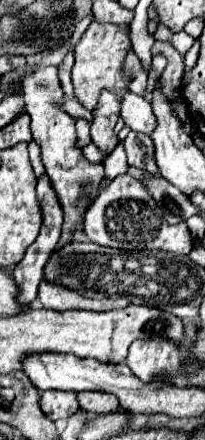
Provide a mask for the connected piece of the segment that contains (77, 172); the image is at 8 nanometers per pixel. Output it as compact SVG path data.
M56 66L36 68L32 74L28 74L24 78L22 96L26 100L26 110L32 118L30 128L32 128L32 136L36 138L36 144L40 146L40 158L46 168L46 176L50 178L50 184L58 196L62 210L64 210L64 224L62 224L60 242L70 244L70 242L74 242L74 232L82 230L82 222L84 222L84 214L86 214L88 206L98 196L98 186L104 178L104 166L88 162L82 156L80 148L74 146L74 142L76 142L74 118L70 118L66 112L62 112L54 104L64 96L64 92L60 90Z

